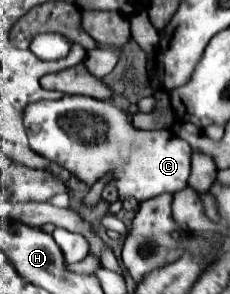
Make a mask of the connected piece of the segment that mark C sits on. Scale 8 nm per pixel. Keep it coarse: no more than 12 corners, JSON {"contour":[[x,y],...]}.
{"contour":[[90,96],[24,108],[30,148],[146,202],[190,186],[190,144]]}

